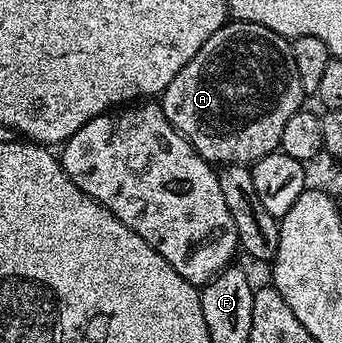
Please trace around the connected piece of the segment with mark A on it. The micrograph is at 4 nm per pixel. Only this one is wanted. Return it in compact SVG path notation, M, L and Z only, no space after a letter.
M237 20L227 21L225 26L212 32L212 36L208 36L208 40L204 40L200 52L196 52L196 56L192 56L192 60L188 60L188 64L184 64L184 68L180 68L180 72L176 72L176 76L172 76L172 84L168 84L168 88L163 90L160 95L160 105L164 116L168 116L168 124L172 124L172 128L176 128L176 132L184 135L192 144L192 148L196 148L199 156L211 164L253 164L264 156L275 153L280 147L280 136L284 136L284 124L288 124L288 119L296 111L303 109L304 102L302 101L304 101L304 95L300 84L300 72L296 72L296 60L292 56L290 42L283 34L272 32L272 28L264 28L255 22Z

